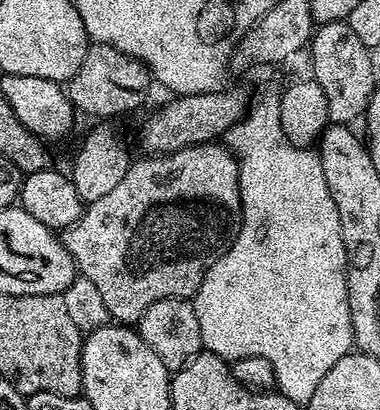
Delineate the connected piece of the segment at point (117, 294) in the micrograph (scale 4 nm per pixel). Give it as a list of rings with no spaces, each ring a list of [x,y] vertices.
[[[213,141],[170,151],[167,155],[153,155],[151,153],[145,155],[145,159],[140,159],[137,163],[136,160],[129,162],[126,177],[122,177],[122,182],[111,193],[106,193],[106,197],[87,204],[80,220],[73,227],[67,228],[62,235],[63,245],[73,261],[76,262],[77,272],[96,286],[109,316],[120,325],[139,324],[142,313],[146,313],[146,309],[150,309],[150,305],[154,301],[162,301],[163,299],[191,300],[195,296],[196,290],[202,285],[204,274],[210,269],[210,265],[214,265],[214,261],[218,261],[218,257],[222,257],[222,253],[226,253],[226,249],[230,249],[230,245],[240,232],[242,214],[240,209],[240,170],[236,159],[227,147]]]

